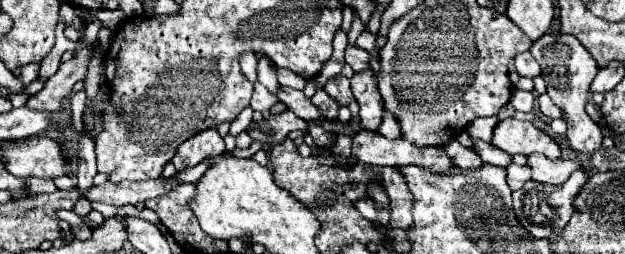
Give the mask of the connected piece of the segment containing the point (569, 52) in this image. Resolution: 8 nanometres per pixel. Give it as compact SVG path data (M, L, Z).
M545 33L531 45L533 59L541 65L541 75L547 81L547 95L561 109L561 119L567 123L567 141L571 149L591 155L601 147L603 133L601 127L585 113L585 101L589 99L589 85L595 79L599 67L593 61L591 53L581 45L579 39L563 33Z

